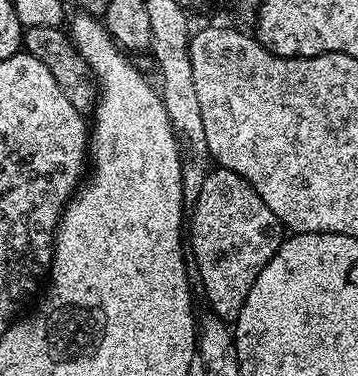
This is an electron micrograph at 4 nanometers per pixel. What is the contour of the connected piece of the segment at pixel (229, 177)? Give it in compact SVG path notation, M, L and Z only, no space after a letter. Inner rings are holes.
M214 166L212 170L201 183L197 204L194 207L192 204L191 214L187 219L187 243L191 248L192 262L193 259L197 262L197 275L201 278L201 287L205 290L206 301L209 302L208 310L219 316L224 323L232 325L237 322L239 309L243 309L243 301L247 301L247 293L251 293L251 285L255 285L255 277L259 277L263 265L267 265L267 261L271 261L271 257L280 249L283 228L275 213L267 209L263 197L255 193L255 189L246 179L231 173L225 167Z

